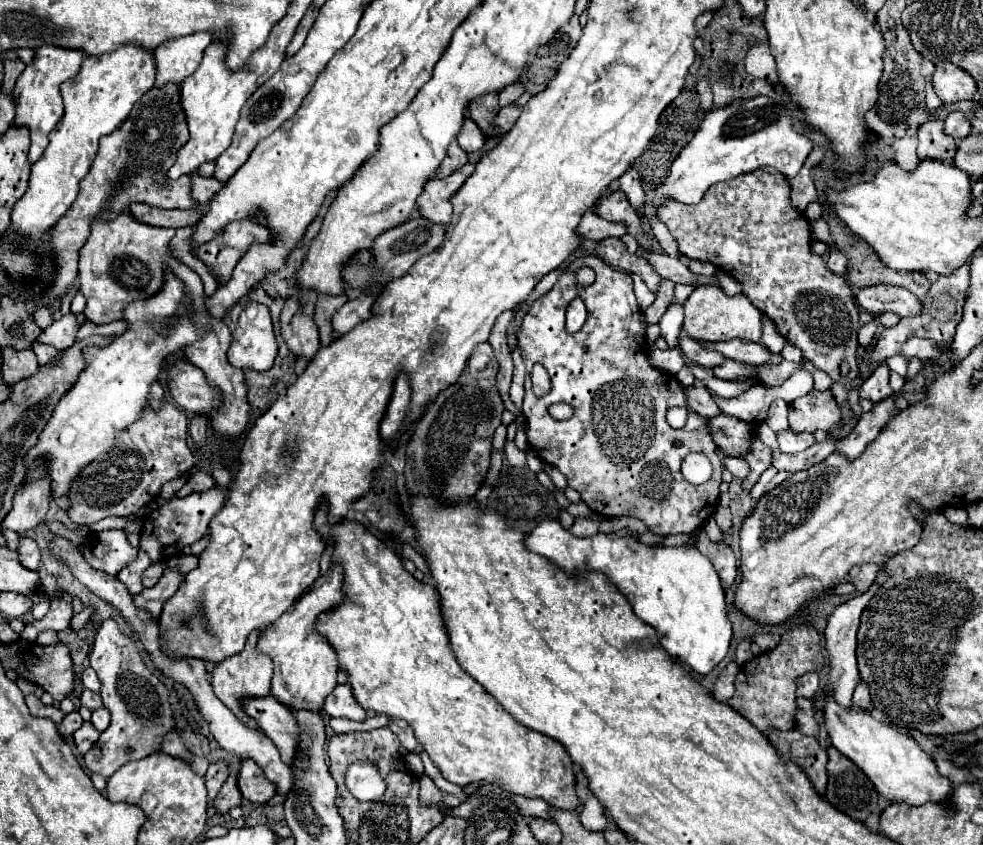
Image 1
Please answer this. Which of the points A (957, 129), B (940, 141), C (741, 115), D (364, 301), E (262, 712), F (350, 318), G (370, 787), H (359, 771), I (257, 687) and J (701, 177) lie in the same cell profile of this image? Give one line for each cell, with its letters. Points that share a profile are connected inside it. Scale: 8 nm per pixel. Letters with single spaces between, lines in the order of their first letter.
A
B
C J
D F
E
G H
I

